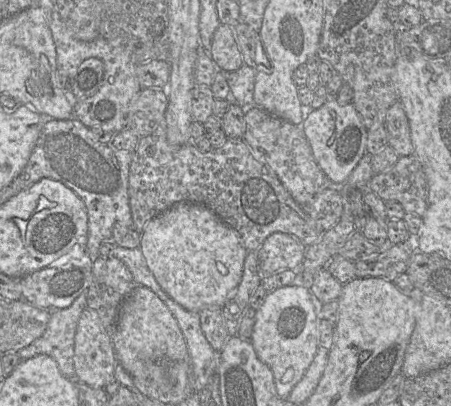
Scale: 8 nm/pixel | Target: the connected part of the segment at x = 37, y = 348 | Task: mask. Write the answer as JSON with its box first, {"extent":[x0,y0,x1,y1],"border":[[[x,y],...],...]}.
{"extent":[16,293,86,379],"border":[[[82,293],[68,308],[51,310],[43,335],[29,346],[16,352],[20,360],[39,354],[49,355],[55,360],[60,372],[66,378],[76,379],[73,363],[74,336],[79,317],[85,308],[86,293]]]}

